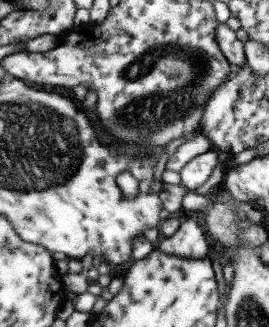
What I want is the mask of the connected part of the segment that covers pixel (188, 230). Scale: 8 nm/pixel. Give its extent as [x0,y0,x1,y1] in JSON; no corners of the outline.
[157,215,212,258]

